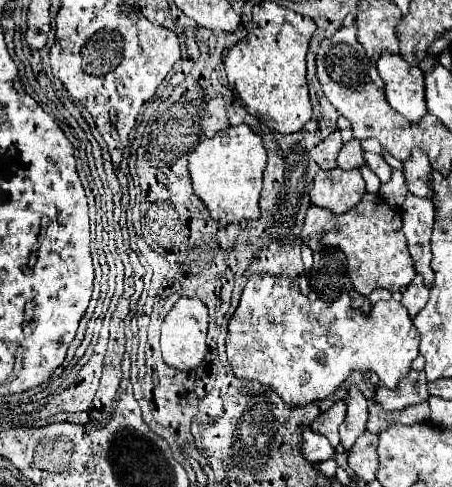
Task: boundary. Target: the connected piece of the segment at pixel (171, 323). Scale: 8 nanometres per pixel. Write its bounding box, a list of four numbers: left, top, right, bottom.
[161,296,209,370]

